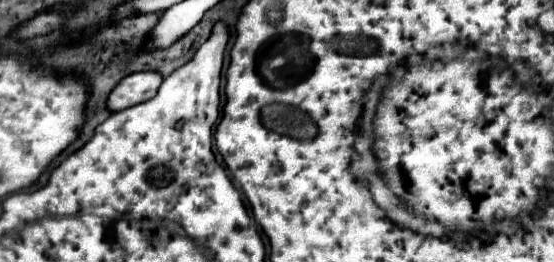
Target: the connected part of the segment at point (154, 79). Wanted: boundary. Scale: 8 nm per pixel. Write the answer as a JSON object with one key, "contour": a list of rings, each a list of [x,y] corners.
{"contour":[[[143,71],[143,73],[133,73],[125,77],[107,97],[107,109],[121,111],[131,105],[139,105],[143,101],[153,99],[157,95],[161,81],[163,77],[155,71]]]}

